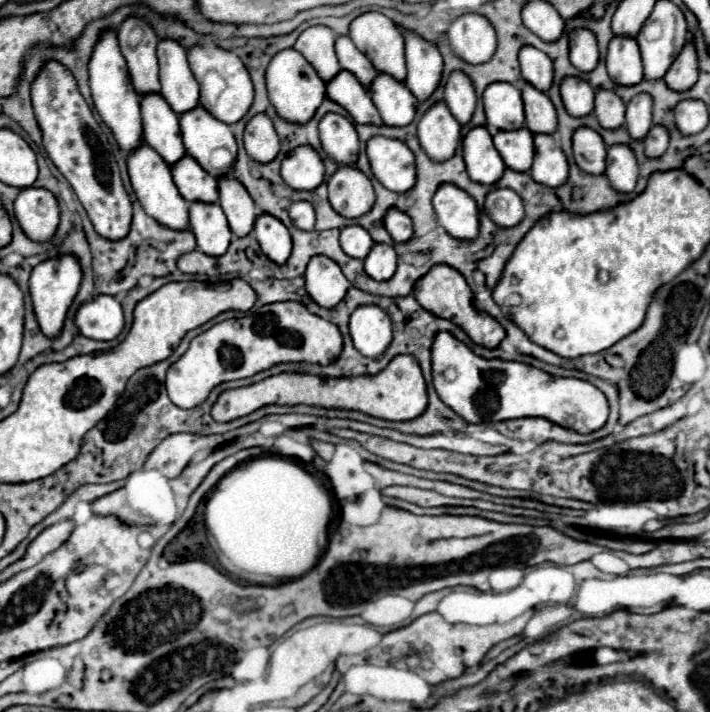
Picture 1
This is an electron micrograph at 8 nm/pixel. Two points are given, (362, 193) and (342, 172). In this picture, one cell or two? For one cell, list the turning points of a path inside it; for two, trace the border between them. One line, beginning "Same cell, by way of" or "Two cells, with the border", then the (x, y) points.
Same cell, by way of (349, 185)

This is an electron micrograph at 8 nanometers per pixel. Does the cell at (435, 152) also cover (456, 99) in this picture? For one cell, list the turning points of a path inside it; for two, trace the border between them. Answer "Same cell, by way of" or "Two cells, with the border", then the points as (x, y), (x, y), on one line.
Two cells, with the border (444, 100), (451, 114), (462, 125)

